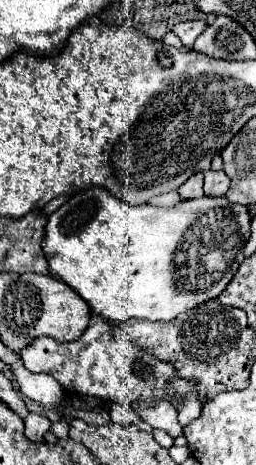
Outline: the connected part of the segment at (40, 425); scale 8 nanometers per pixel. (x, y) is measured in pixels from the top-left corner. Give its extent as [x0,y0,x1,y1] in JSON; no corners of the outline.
[25,413,51,441]

